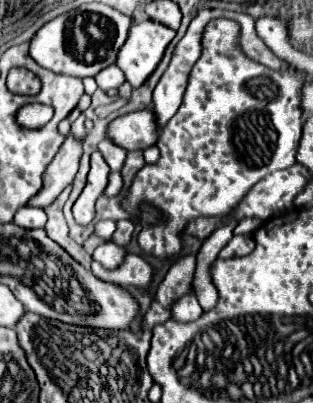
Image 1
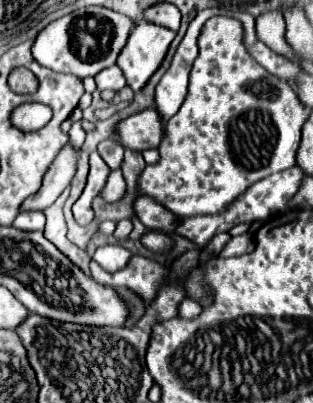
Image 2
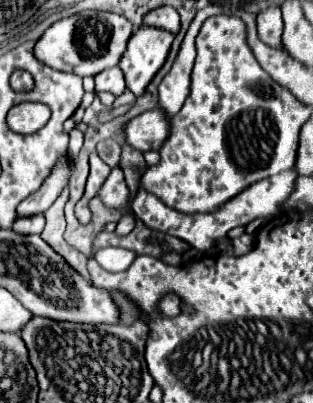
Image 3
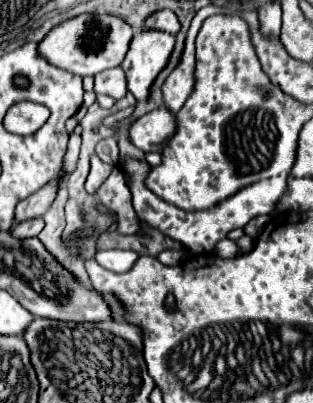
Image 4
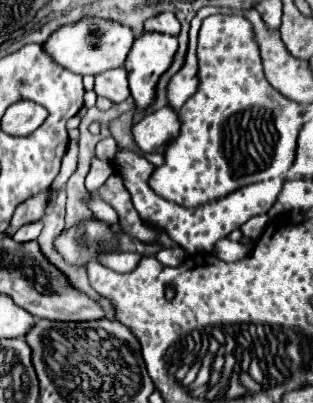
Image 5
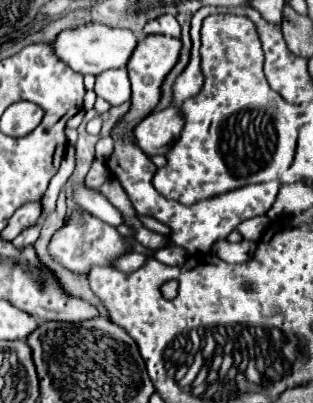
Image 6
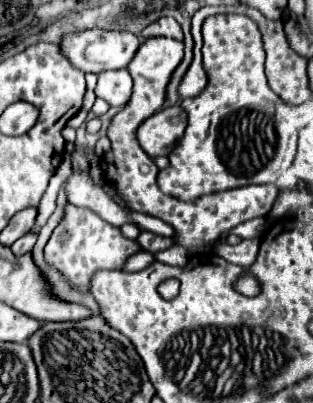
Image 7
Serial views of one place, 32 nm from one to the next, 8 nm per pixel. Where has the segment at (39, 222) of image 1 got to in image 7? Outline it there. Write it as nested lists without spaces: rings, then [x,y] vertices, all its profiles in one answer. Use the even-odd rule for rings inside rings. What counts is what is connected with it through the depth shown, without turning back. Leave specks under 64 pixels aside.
[[[34,230],[26,232],[24,236],[20,236],[20,238],[18,238],[18,240],[12,244],[12,252],[16,252],[16,254],[30,252],[30,250],[34,248],[34,242],[36,242],[36,238],[38,238],[38,234],[36,234]]]

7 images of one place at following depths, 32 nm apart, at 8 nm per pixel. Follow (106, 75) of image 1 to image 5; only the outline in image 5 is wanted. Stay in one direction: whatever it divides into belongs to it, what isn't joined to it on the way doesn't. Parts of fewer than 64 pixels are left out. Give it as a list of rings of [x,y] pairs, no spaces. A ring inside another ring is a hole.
[[[112,68],[112,70],[108,70],[108,72],[100,72],[100,74],[96,76],[94,92],[96,92],[98,96],[110,98],[114,104],[126,100],[128,94],[130,94],[130,90],[128,90],[128,80],[126,80],[126,70],[124,70],[124,68]]]

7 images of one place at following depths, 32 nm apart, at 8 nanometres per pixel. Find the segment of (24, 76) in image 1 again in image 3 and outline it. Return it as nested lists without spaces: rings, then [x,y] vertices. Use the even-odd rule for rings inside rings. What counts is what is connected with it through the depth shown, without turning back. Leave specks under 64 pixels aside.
[[[18,70],[16,74],[10,76],[10,84],[12,84],[12,90],[16,90],[16,92],[30,92],[32,76],[28,76],[28,72],[24,72],[24,70]]]

